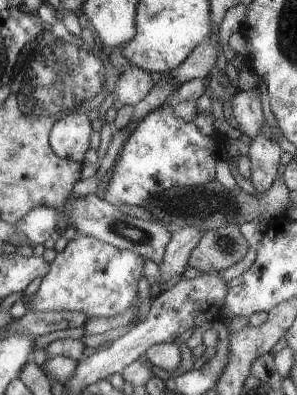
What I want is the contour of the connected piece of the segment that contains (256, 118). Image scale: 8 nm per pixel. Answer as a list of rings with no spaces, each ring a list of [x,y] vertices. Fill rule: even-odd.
[[[259,89],[238,90],[237,97],[233,100],[232,116],[236,122],[237,134],[245,134],[251,140],[254,140],[258,136],[260,128],[266,124],[262,104],[260,104]]]

